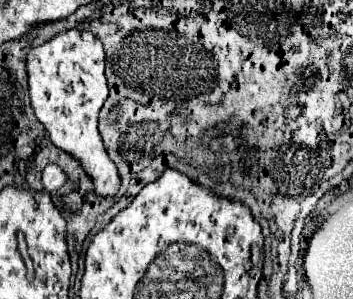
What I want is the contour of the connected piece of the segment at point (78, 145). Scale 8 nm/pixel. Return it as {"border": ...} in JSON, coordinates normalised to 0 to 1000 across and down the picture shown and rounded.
{"border":[[[193,97],[193,104],[159,110],[142,137],[79,171],[79,278],[85,278],[91,365],[108,391],[108,405],[142,445],[147,478],[159,492],[170,492],[176,505],[187,505],[198,525],[210,525],[232,552],[238,579],[249,579],[261,592],[272,652],[323,659],[340,632],[340,592],[334,592],[329,552],[306,525],[306,512],[289,485],[289,458],[278,445],[278,378],[306,324],[306,284],[300,284],[300,258],[295,258],[289,144],[255,104],[232,104],[232,97]]]}

